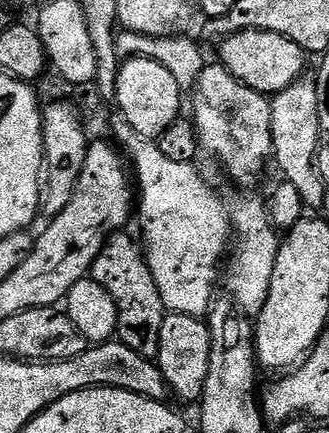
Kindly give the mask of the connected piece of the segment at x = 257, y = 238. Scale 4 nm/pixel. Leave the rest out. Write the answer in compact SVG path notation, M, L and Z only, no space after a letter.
M113 111L110 120L111 137L125 152L138 183L138 222L144 229L142 249L148 260L148 267L154 276L158 296L162 296L165 311L173 314L189 314L195 318L207 315L213 301L212 289L220 278L220 265L228 254L232 242L236 242L236 251L228 262L228 290L233 302L249 316L262 312L270 295L271 277L274 271L275 257L278 256L281 239L278 230L268 216L265 199L252 192L236 192L229 198L223 198L212 186L204 183L204 178L195 169L193 163L175 163L163 155L159 143L148 137L142 137L135 131L120 111Z

